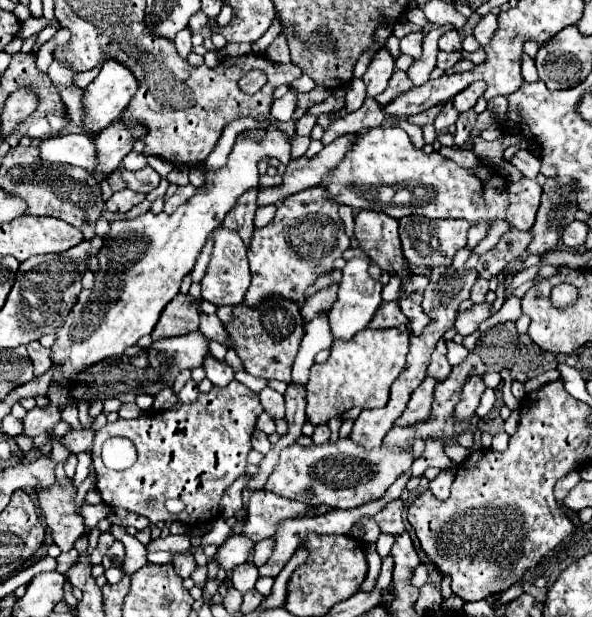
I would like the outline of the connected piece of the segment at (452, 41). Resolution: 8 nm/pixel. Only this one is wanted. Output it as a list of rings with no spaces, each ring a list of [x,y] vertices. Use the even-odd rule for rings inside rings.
[[[451,29],[441,35],[439,39],[439,49],[441,51],[459,51],[461,49],[461,37],[457,29]]]

